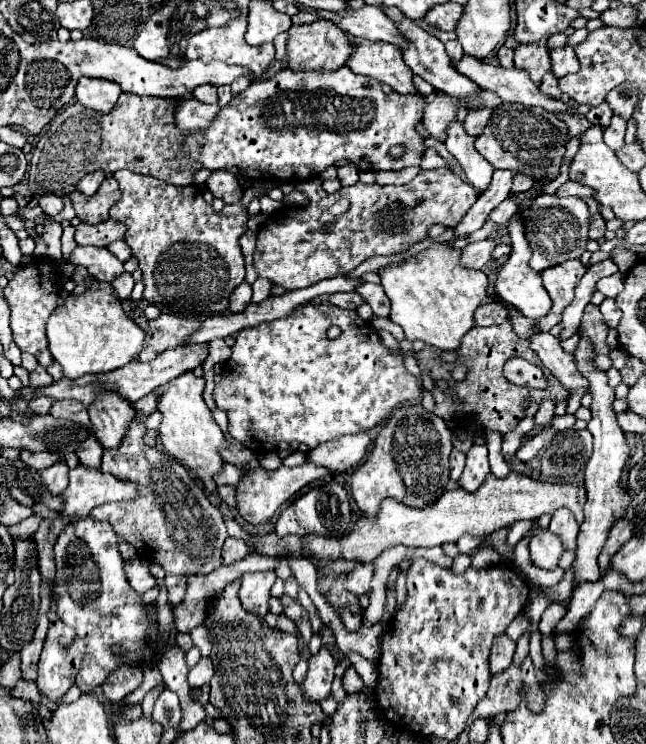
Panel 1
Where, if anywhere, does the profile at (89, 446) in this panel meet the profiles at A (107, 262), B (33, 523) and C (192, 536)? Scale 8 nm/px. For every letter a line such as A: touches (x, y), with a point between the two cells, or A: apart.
A: apart
B: apart
C: touches (100, 459)

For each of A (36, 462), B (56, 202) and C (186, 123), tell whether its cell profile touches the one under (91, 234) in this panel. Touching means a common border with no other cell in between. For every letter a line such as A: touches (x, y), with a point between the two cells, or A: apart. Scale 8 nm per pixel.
A: apart
B: apart
C: apart

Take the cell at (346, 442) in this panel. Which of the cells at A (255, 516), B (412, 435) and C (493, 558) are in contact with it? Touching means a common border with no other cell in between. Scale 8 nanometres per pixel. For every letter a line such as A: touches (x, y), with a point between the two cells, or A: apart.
A: touches (322, 465)
B: touches (363, 458)
C: apart

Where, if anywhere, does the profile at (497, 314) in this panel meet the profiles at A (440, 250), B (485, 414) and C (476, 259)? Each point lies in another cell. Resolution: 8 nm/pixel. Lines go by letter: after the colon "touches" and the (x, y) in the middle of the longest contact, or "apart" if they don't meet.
A: touches (474, 313)
B: touches (491, 324)
C: apart

